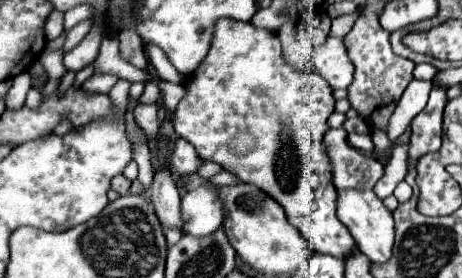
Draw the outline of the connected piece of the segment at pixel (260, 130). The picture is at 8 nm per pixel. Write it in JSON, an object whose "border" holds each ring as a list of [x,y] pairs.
{"border":[[[222,18],[222,22],[216,24],[214,30],[214,40],[210,46],[208,56],[204,58],[204,62],[196,68],[196,72],[190,76],[188,84],[186,84],[186,96],[180,100],[180,104],[174,110],[174,130],[180,138],[188,140],[196,152],[200,154],[202,160],[208,162],[216,162],[220,164],[226,172],[232,172],[234,176],[238,176],[242,182],[246,184],[254,184],[260,190],[264,190],[270,198],[274,198],[280,206],[284,206],[284,214],[288,218],[288,222],[300,230],[300,234],[304,234],[304,238],[310,240],[310,244],[316,248],[316,252],[322,254],[332,254],[336,258],[344,258],[344,254],[348,254],[348,250],[352,250],[352,246],[356,246],[354,238],[348,234],[348,228],[336,218],[336,188],[332,184],[332,174],[328,174],[328,162],[324,162],[324,150],[320,150],[320,138],[324,136],[324,130],[328,130],[328,116],[334,112],[334,98],[332,98],[332,88],[328,86],[328,82],[324,82],[324,78],[312,74],[312,72],[298,72],[296,68],[288,66],[282,58],[282,48],[280,48],[280,40],[276,34],[270,34],[268,30],[260,30],[254,28],[250,22],[240,22],[240,20],[232,20],[232,18]]]}

